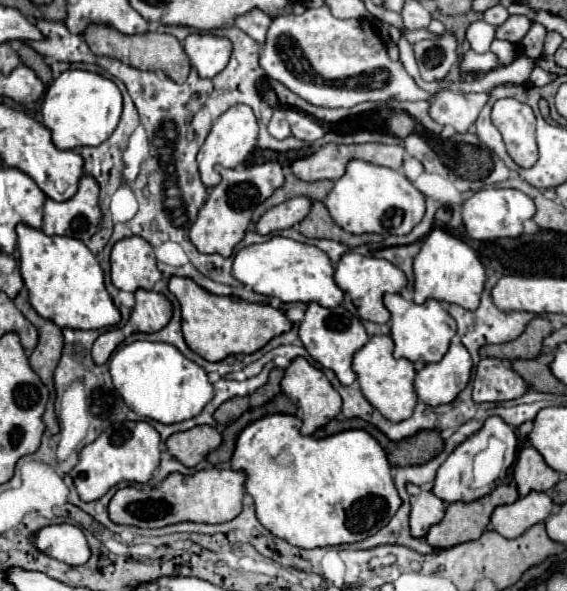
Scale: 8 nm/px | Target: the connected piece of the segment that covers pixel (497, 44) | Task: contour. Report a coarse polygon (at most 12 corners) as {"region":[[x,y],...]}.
{"region":[[495,39],[491,51],[499,59],[497,69],[515,59],[515,45]]}

